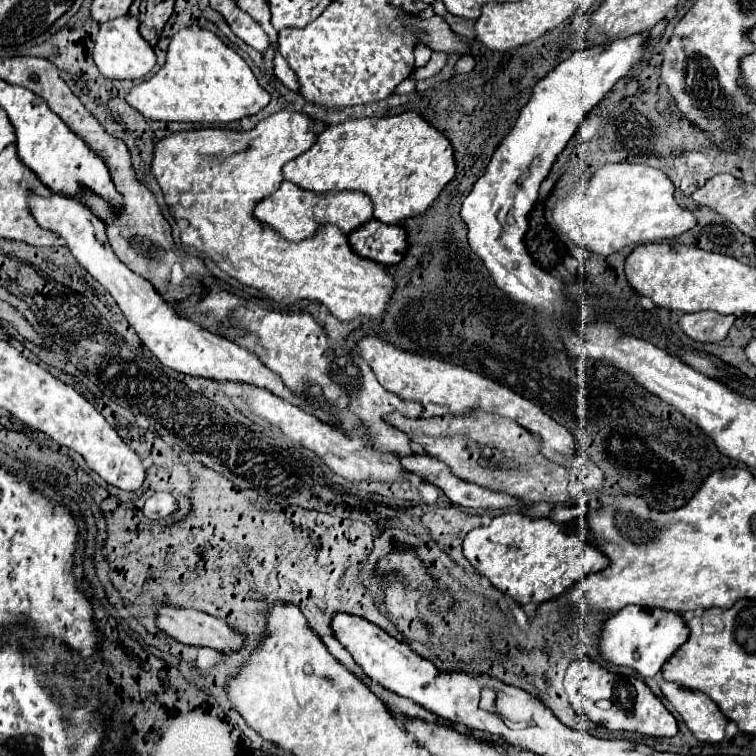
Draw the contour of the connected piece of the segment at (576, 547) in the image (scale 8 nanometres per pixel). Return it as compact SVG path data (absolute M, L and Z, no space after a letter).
M521 513L499 515L491 521L489 527L477 527L469 531L463 539L463 555L479 575L487 577L493 583L493 587L513 597L519 605L541 605L545 601L557 599L575 583L579 583L585 575L597 573L609 565L609 559L591 543L581 541L573 529L549 519L531 519Z

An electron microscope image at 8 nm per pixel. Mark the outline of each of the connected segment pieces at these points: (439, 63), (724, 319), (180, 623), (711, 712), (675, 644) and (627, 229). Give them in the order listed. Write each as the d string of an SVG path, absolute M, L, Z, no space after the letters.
M433 53L433 55L431 55L431 61L429 61L425 67L415 69L413 75L409 75L409 79L427 79L427 77L433 77L435 73L439 73L439 71L443 69L445 59L447 59L445 53Z
M697 311L697 313L683 315L679 323L691 339L703 341L703 343L717 343L727 337L735 319L737 317L733 317L733 315L721 315L721 313L713 313L713 311Z
M161 605L157 627L179 643L193 647L209 647L229 653L241 651L245 645L241 633L231 629L225 621L193 609Z
M657 675L659 687L675 711L683 717L689 731L703 743L721 743L725 737L727 719L719 707L701 691L679 687Z
M637 605L623 607L617 615L613 615L607 623L605 629L601 631L599 647L603 659L615 663L615 665L627 665L635 669L643 677L655 677L661 667L673 657L673 653L687 641L689 637L689 627L687 621L667 609L641 609Z
M611 163L595 171L589 187L579 187L571 199L561 201L553 209L553 219L577 245L599 255L611 255L627 245L679 237L697 225L695 215L677 205L673 191L667 175L655 167Z

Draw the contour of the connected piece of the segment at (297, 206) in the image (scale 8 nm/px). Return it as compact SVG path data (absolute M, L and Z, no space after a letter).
M283 181L279 191L273 195L265 197L263 201L257 203L255 215L261 223L273 227L277 233L281 233L289 241L303 241L311 237L321 225L333 223L337 225L343 233L351 233L363 223L373 219L373 201L359 191L329 192L321 195L313 195L309 191L301 191L297 185Z

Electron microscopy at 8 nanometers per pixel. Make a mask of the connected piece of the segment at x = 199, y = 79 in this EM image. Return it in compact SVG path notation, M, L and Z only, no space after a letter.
M193 25L193 27L181 29L173 35L173 39L169 43L165 65L145 83L133 85L131 91L127 93L125 101L133 109L137 109L145 119L153 119L153 121L231 123L231 121L239 121L243 117L249 117L249 115L255 115L257 111L261 111L269 103L269 93L257 83L249 65L233 49L229 49L215 33Z

